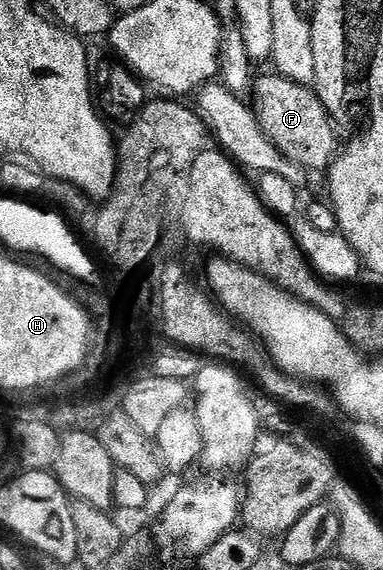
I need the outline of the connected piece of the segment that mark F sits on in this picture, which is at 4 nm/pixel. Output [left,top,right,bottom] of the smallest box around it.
[254,74,338,170]

